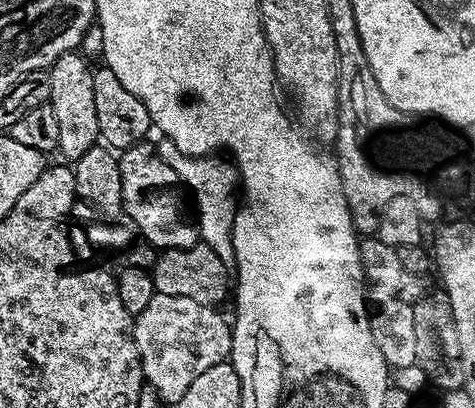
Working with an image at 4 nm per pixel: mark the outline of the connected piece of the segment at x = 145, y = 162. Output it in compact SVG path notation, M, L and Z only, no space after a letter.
M150 140L137 142L132 148L121 151L120 180L124 180L125 217L133 222L139 235L154 245L154 249L175 250L176 248L192 248L199 245L200 231L195 215L186 211L188 194L184 189L177 169L171 167L158 155L156 147Z

